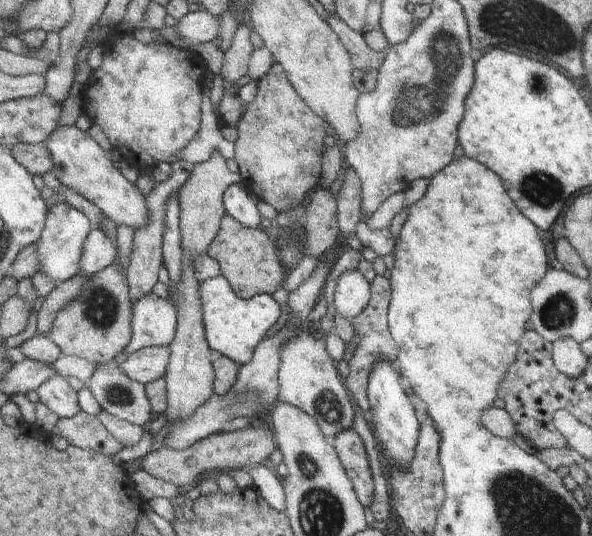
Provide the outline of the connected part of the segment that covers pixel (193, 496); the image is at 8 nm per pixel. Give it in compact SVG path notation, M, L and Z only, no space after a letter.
M136 470L131 473L131 478L135 482L135 490L141 494L144 501L151 501L154 497L167 498L167 500L179 500L182 496L189 500L196 500L199 495L198 485L192 488L181 488L160 479L155 479L144 470Z

